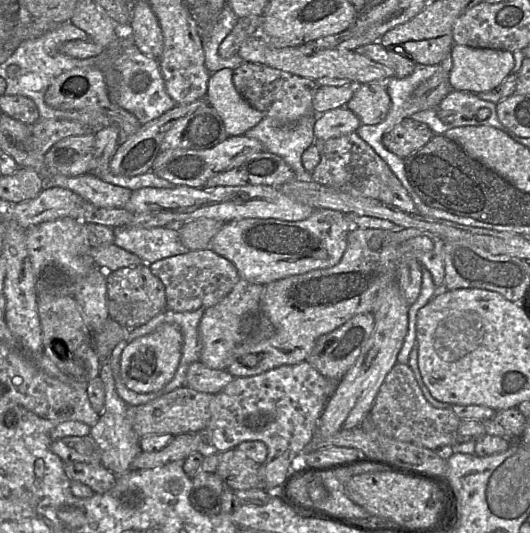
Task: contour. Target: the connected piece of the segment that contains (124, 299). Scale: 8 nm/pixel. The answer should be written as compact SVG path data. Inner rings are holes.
M148 264L107 272L107 306L110 319L129 329L142 326L168 310L165 287L161 280L151 272Z

